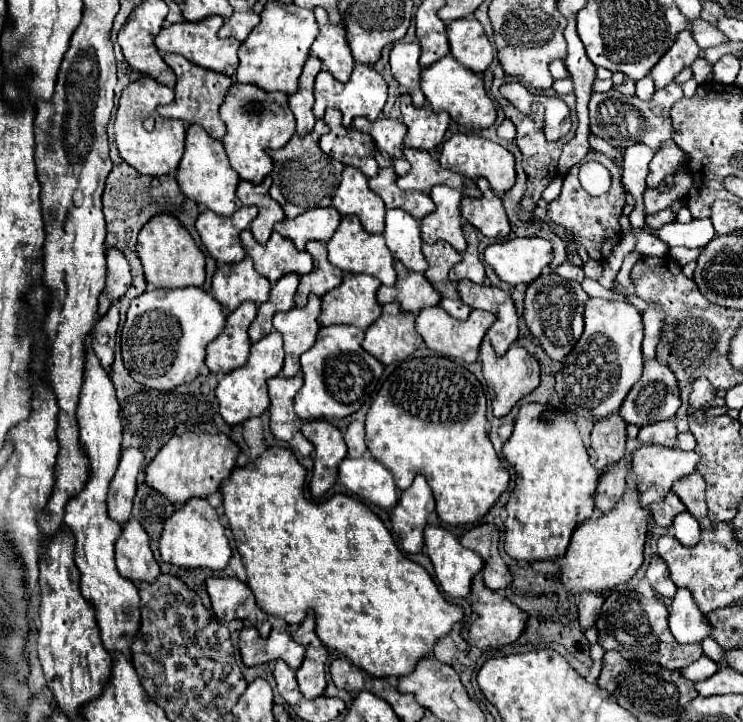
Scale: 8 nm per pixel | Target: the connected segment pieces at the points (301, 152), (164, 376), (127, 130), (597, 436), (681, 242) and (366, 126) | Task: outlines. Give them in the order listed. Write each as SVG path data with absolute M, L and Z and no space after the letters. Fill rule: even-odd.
M317 120L317 126L309 136L293 136L287 146L269 152L269 156L275 160L273 162L273 184L271 184L271 198L281 204L285 210L287 218L295 218L303 214L309 208L321 208L321 206L331 206L331 198L341 182L341 172L343 164L325 156L319 148L319 136L327 130L327 124Z
M197 286L147 290L131 300L121 330L121 354L131 378L143 386L171 390L193 382L205 360L205 348L225 326L221 304Z
M143 76L141 80L131 82L119 98L119 108L115 114L115 144L119 148L121 158L141 174L163 176L175 172L179 166L179 160L183 156L183 140L185 140L187 124L181 120L161 118L157 112L159 106L173 102L173 96L175 94L171 88L159 84L153 78ZM147 118L155 120L155 126L151 130L145 130L143 126Z
M613 414L609 418L601 418L595 422L591 432L591 448L597 454L597 472L607 472L613 464L617 464L623 458L625 452L625 422L619 414Z
M691 220L689 224L681 222L669 222L657 230L649 228L647 224L643 226L643 232L657 236L663 240L669 248L673 246L685 246L685 248L703 248L711 242L715 236L711 220Z
M355 118L353 126L357 130L361 130L361 132L371 134L377 148L391 156L397 176L409 172L409 162L403 156L403 136L405 136L407 128L405 128L405 124L401 120L379 118L379 120L371 122L367 118Z

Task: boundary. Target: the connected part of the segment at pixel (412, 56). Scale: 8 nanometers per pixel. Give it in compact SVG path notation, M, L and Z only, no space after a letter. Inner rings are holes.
M395 42L395 46L391 48L391 56L389 56L389 64L391 64L391 74L395 76L395 80L405 86L409 90L409 96L413 100L413 106L423 106L425 96L419 88L419 74L421 74L421 66L419 66L419 54L421 48L419 44L407 44L407 42Z

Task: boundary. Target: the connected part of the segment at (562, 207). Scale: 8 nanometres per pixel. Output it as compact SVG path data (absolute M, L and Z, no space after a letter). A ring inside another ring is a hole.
M591 150L579 164L575 164L569 174L565 176L563 180L563 190L559 194L557 200L553 200L547 208L547 214L553 218L553 222L561 224L564 228L564 243L568 249L573 246L575 252L578 251L580 247L584 247L589 254L589 258L599 258L599 260L605 260L613 248L621 242L621 226L619 226L619 216L621 216L621 210L625 206L625 194L623 194L623 186L621 186L621 180L619 180L619 174L621 174L621 168L615 166L607 156L603 156L601 152L595 152ZM589 160L595 160L595 162L601 162L609 172L611 172L611 188L607 194L603 196L589 196L579 180L577 180L577 174L579 174L579 168L589 162ZM591 232L591 234L589 234ZM571 233L574 233L571 236Z

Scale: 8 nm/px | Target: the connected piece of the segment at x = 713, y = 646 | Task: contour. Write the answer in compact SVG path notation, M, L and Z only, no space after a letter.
M705 638L705 640L701 640L701 648L703 648L703 652L705 652L705 656L709 656L711 660L715 660L719 666L721 666L721 652L723 652L723 648L713 640L713 638Z

